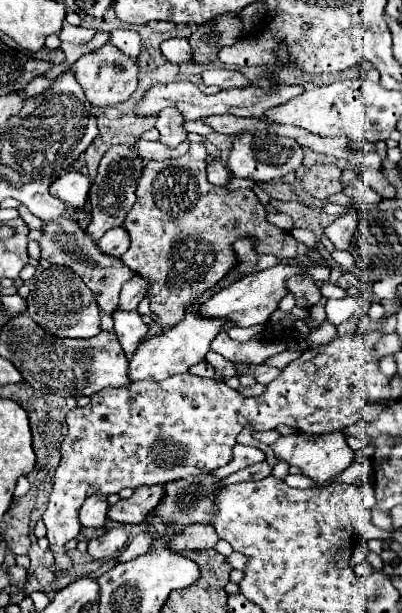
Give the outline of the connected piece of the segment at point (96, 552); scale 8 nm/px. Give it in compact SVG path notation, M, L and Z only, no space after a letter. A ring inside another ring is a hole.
M114 527L114 529L108 529L102 537L90 539L88 553L94 559L108 559L108 557L114 557L120 549L124 549L126 541L128 541L128 537L126 537L124 527Z

